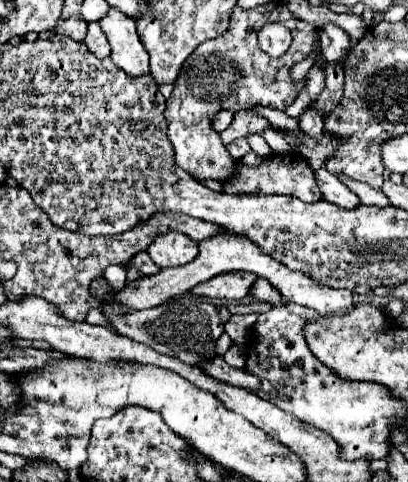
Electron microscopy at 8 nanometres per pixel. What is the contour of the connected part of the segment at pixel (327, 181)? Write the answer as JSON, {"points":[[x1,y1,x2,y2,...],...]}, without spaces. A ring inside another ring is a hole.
{"points":[[320,168,316,172,316,182,324,194,324,200,332,202,332,204,338,204,342,208,358,208,360,204,360,198,348,190,332,172,328,172,326,168]]}

